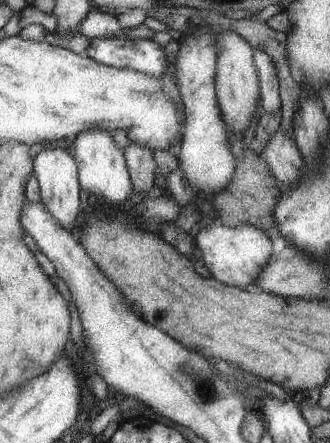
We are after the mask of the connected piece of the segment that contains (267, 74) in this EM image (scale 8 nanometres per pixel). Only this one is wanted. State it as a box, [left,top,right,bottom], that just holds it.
[253,50,281,114]

